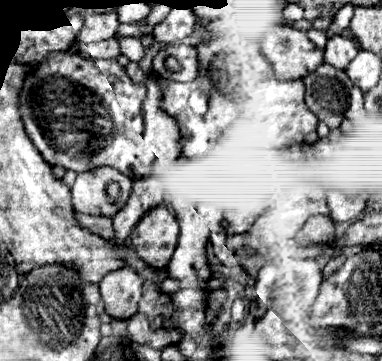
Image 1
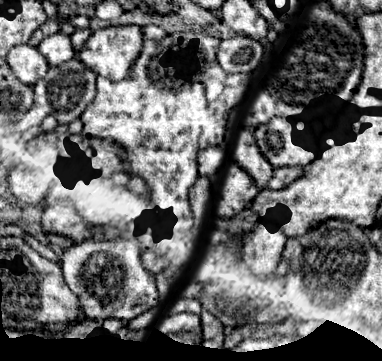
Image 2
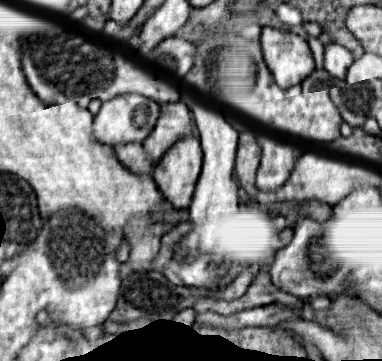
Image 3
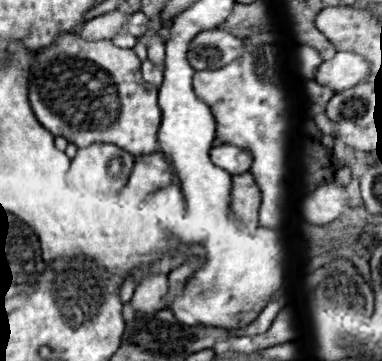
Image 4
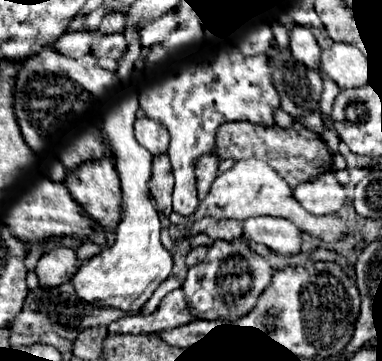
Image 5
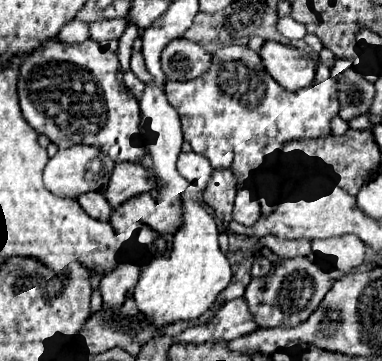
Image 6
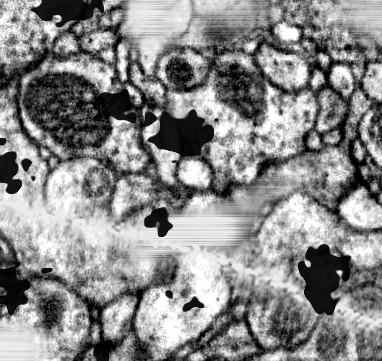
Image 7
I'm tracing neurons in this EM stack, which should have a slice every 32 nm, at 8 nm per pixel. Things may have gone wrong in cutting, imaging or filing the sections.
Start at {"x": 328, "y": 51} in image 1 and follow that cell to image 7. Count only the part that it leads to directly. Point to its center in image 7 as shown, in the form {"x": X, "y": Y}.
{"x": 340, "y": 76}

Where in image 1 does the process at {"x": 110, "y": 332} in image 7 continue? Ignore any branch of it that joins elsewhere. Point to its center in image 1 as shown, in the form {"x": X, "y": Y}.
{"x": 121, "y": 290}

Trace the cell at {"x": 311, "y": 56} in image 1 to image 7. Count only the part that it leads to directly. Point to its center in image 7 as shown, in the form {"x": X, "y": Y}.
{"x": 289, "y": 71}

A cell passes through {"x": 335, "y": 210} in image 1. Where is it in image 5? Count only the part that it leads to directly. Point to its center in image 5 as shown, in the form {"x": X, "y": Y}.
{"x": 322, "y": 195}

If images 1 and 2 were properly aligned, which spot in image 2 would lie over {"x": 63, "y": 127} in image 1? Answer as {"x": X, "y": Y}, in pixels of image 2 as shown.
{"x": 320, "y": 74}

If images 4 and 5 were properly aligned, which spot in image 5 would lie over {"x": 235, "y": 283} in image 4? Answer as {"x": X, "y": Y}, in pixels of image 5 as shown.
{"x": 133, "y": 267}

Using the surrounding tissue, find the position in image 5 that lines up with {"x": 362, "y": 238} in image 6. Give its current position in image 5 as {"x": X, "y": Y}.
{"x": 300, "y": 228}

